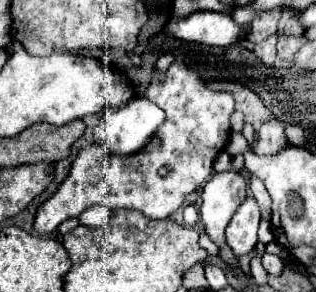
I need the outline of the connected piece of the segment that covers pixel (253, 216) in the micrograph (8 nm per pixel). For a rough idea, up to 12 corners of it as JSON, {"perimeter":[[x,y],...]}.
{"perimeter":[[247,196],[225,230],[237,256],[255,248],[259,206]]}

